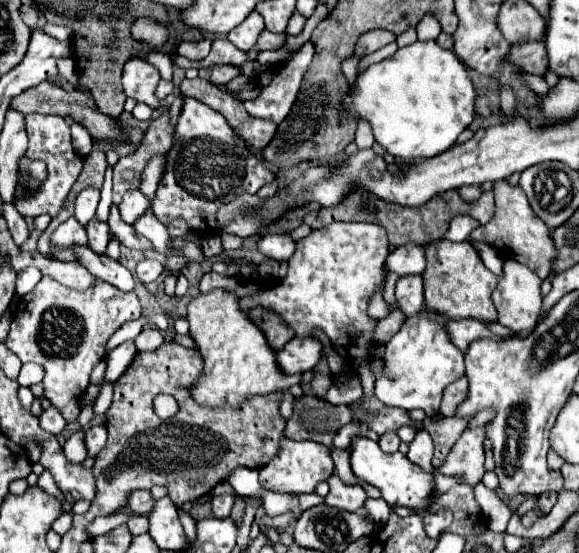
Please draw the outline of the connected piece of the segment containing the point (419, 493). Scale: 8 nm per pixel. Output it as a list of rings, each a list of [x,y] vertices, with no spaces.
[[[355,439],[353,441],[353,451],[351,451],[351,467],[353,473],[371,483],[373,487],[377,487],[381,491],[381,497],[389,503],[389,505],[403,505],[407,509],[413,509],[417,515],[421,515],[423,519],[423,527],[425,533],[429,537],[439,537],[443,529],[447,529],[451,525],[453,515],[433,515],[429,513],[431,505],[433,505],[433,497],[435,497],[435,483],[433,483],[433,473],[423,471],[419,465],[411,463],[403,453],[393,453],[387,455],[381,451],[381,447],[371,441],[371,439]]]

